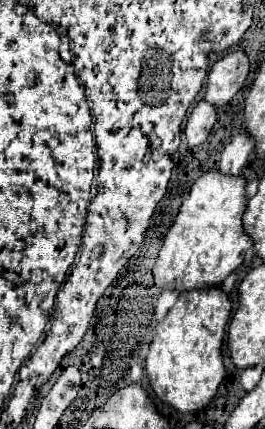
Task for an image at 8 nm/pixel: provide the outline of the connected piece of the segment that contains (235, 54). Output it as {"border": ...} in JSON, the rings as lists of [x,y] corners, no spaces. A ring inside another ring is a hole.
{"border":[[[230,51],[220,57],[210,73],[204,99],[214,107],[222,107],[232,101],[232,97],[242,89],[248,77],[248,57],[244,51]]]}

